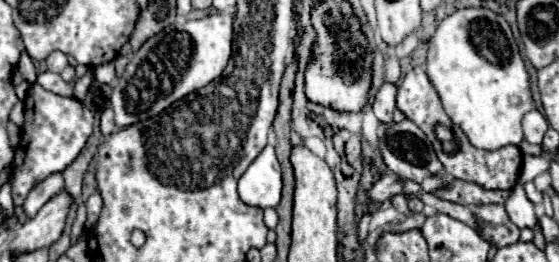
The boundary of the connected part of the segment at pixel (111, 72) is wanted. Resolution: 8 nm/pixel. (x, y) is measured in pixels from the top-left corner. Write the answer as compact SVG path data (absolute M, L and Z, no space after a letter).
M104 63L94 69L96 80L102 84L111 84L116 78L115 67L111 63Z

